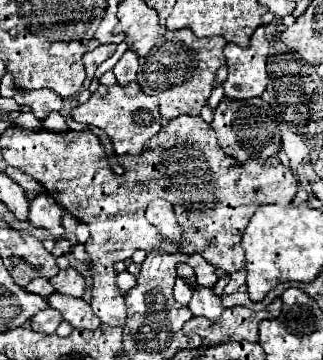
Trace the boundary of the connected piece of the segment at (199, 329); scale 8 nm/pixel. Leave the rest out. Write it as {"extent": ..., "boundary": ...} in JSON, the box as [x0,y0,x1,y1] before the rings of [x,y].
{"extent":[183,300,281,344],"boundary":[[[273,300],[265,310],[261,312],[251,312],[249,308],[235,306],[235,308],[225,308],[221,318],[217,322],[209,322],[207,318],[191,318],[185,326],[183,332],[197,332],[203,338],[203,344],[221,344],[229,340],[237,342],[257,342],[257,324],[265,318],[277,318],[281,314],[281,300]]]}

